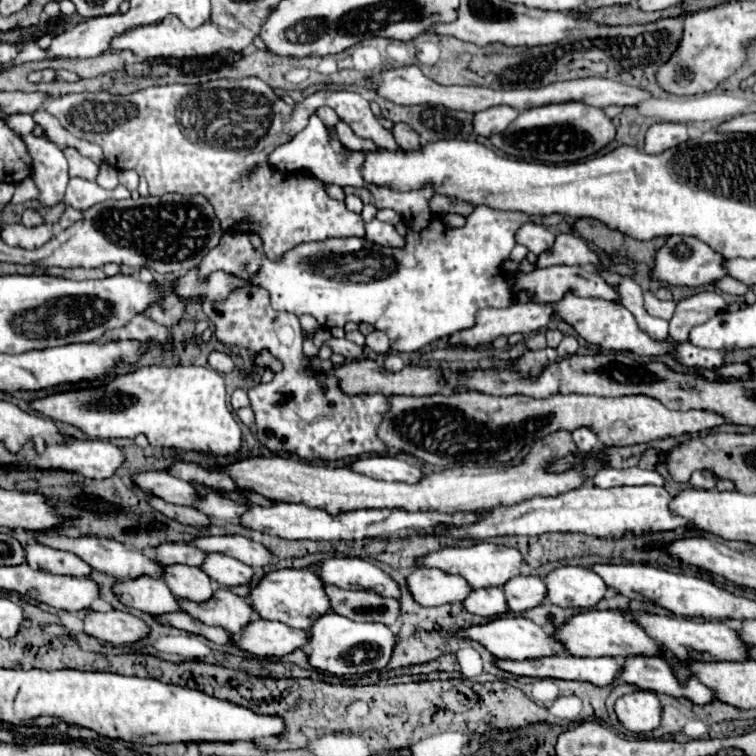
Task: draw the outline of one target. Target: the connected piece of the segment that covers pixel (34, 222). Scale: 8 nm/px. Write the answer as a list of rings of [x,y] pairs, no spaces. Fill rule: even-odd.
[[[26,209],[24,211],[22,225],[26,225],[26,227],[38,227],[40,223],[44,223],[44,219],[42,219],[42,215],[38,211],[34,211],[34,209]]]

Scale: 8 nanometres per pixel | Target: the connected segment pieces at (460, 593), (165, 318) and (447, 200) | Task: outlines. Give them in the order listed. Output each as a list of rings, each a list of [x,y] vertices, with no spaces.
[[[428,567],[412,569],[408,573],[408,587],[414,599],[424,607],[462,603],[474,591],[474,587],[464,577]]]
[[[168,295],[166,299],[164,299],[164,303],[160,305],[152,305],[150,309],[146,309],[146,315],[152,319],[152,321],[156,321],[156,323],[160,323],[160,325],[164,325],[164,327],[174,327],[174,325],[178,325],[180,323],[180,319],[184,317],[184,303],[176,297],[176,295]]]
[[[434,195],[430,201],[430,211],[434,215],[446,215],[446,213],[456,213],[456,215],[464,215],[468,217],[472,213],[472,205],[470,203],[464,203],[464,201],[458,201],[458,199],[452,199],[452,197],[446,197],[446,195]]]

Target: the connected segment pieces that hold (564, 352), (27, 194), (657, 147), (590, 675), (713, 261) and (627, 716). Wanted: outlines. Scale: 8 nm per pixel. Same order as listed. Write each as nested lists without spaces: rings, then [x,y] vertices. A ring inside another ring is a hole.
[[[564,337],[564,339],[560,341],[560,345],[556,347],[556,351],[558,351],[558,355],[560,355],[560,357],[574,355],[574,353],[576,353],[576,349],[578,349],[578,341],[576,341],[576,337]]]
[[[28,176],[25,180],[15,184],[15,193],[11,199],[11,203],[36,200],[38,195],[38,188],[32,181],[32,177]]]
[[[654,123],[646,131],[644,153],[662,153],[670,147],[676,147],[688,139],[688,129],[682,123]]]
[[[552,655],[552,657],[540,657],[528,661],[500,659],[496,665],[514,675],[574,679],[574,681],[588,681],[598,687],[612,685],[622,671],[622,663],[614,657],[590,659],[590,657],[572,657],[572,655]]]
[[[678,235],[668,237],[668,243],[660,247],[660,251],[656,251],[654,267],[650,271],[652,279],[676,287],[702,287],[724,275],[726,267],[724,267],[724,257],[720,253],[712,251],[706,243],[702,243],[696,237],[678,237]]]
[[[634,691],[616,701],[616,715],[620,723],[632,733],[652,731],[660,725],[660,701],[652,691]]]

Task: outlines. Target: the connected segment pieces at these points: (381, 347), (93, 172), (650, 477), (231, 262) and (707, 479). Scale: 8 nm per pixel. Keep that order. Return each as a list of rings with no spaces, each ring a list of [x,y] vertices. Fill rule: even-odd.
[[[372,331],[370,335],[366,335],[366,347],[370,347],[376,353],[386,353],[390,349],[390,343],[382,331]]]
[[[64,147],[64,157],[68,159],[68,173],[70,177],[84,177],[84,179],[96,179],[98,175],[98,165],[92,163],[90,159],[82,157],[80,153],[76,153],[74,147]]]
[[[640,467],[630,469],[602,469],[592,477],[596,487],[636,487],[636,485],[664,485],[664,479],[656,471],[644,471]]]
[[[228,231],[216,249],[212,249],[200,263],[200,273],[208,275],[216,269],[250,277],[260,269],[260,253],[252,247],[248,233]]]
[[[694,471],[690,477],[690,485],[696,489],[714,489],[716,481],[716,475],[712,475],[710,471]]]

